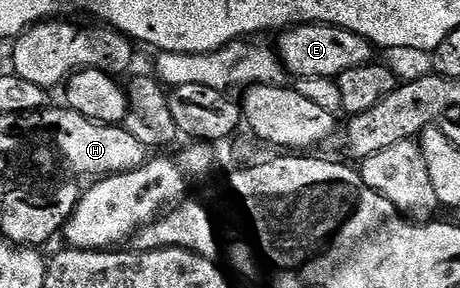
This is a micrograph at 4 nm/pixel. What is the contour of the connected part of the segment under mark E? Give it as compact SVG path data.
M302 23L298 27L289 27L279 32L274 50L284 64L285 72L299 79L335 80L348 68L373 62L374 48L368 40L341 27L332 27L328 23Z

